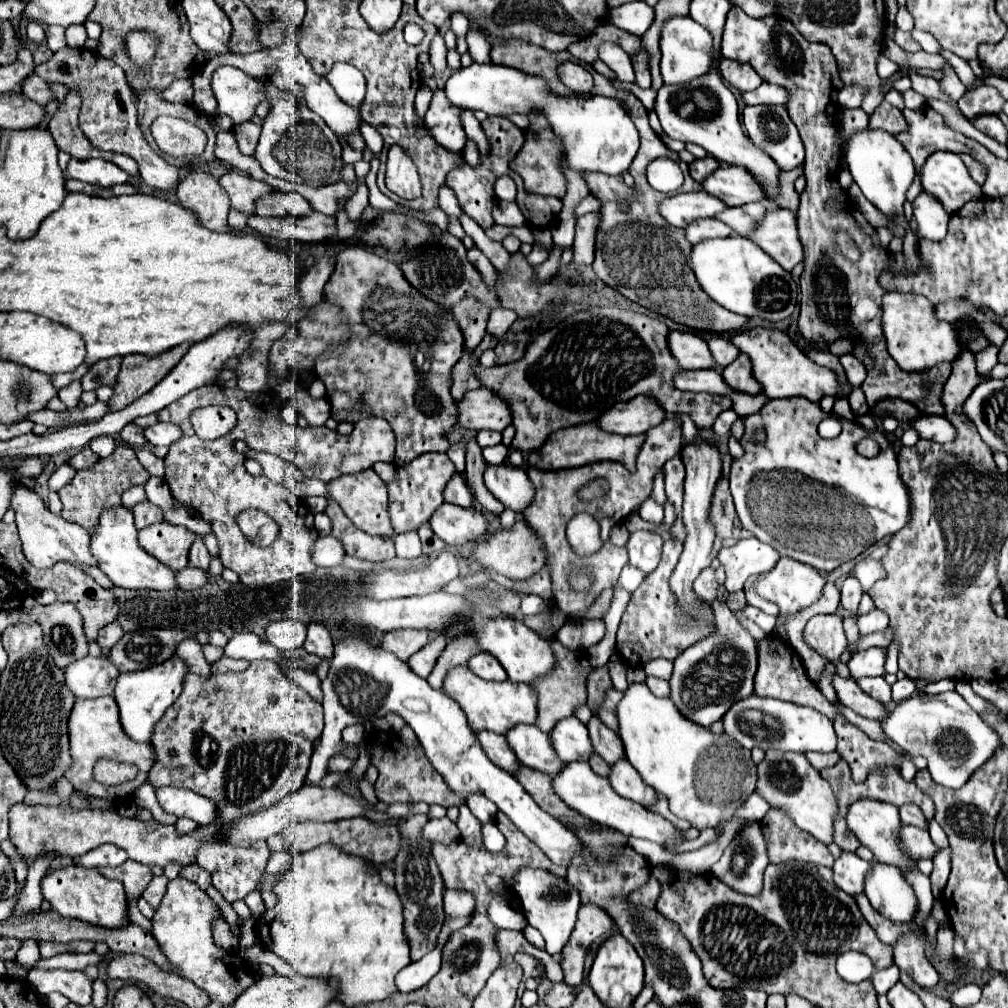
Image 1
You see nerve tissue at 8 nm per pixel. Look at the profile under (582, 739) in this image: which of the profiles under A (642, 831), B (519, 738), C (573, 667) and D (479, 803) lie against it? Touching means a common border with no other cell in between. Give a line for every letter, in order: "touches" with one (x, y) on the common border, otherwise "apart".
A: touches (576, 761)
B: touches (554, 750)
C: touches (559, 720)
D: apart

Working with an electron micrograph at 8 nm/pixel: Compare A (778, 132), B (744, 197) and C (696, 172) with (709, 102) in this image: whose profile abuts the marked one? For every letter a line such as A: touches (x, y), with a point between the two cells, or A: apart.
A: touches (760, 147)
B: touches (750, 174)
C: touches (715, 158)

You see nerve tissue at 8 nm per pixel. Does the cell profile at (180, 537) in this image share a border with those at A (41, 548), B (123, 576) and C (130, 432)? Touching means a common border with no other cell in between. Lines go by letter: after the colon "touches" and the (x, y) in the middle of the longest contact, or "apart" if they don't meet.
A: apart
B: touches (153, 555)
C: apart

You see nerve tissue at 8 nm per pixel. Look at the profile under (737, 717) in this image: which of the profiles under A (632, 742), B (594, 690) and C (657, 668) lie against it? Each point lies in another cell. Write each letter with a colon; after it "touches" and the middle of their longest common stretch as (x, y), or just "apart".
A: touches (737, 741)
B: apart
C: apart

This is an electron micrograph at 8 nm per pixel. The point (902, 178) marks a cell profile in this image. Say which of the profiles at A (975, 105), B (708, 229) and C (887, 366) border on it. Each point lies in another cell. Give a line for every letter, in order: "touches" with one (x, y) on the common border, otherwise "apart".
A: apart
B: apart
C: touches (841, 151)

